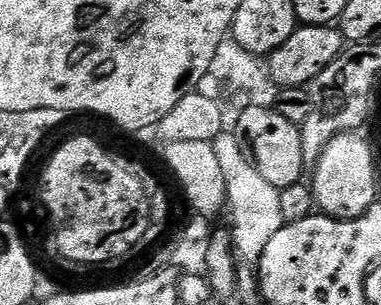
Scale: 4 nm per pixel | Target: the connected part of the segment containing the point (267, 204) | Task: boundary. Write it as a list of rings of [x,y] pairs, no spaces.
[[[224,129],[213,141],[217,162],[221,165],[221,177],[225,177],[227,190],[226,210],[231,211],[231,225],[229,232],[234,248],[234,254],[251,265],[258,264],[261,253],[265,253],[265,245],[273,241],[273,237],[283,227],[283,214],[281,213],[280,188],[269,185],[253,165],[241,153],[241,145],[237,141],[234,130]]]

